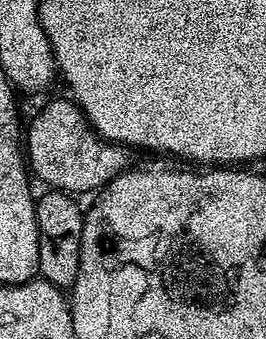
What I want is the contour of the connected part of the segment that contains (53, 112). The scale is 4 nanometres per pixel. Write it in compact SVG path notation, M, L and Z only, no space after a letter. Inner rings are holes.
M71 99L48 101L26 125L26 161L33 178L45 181L47 188L69 195L92 193L104 188L119 173L133 168L133 150L115 141L105 141L88 123L80 106Z

